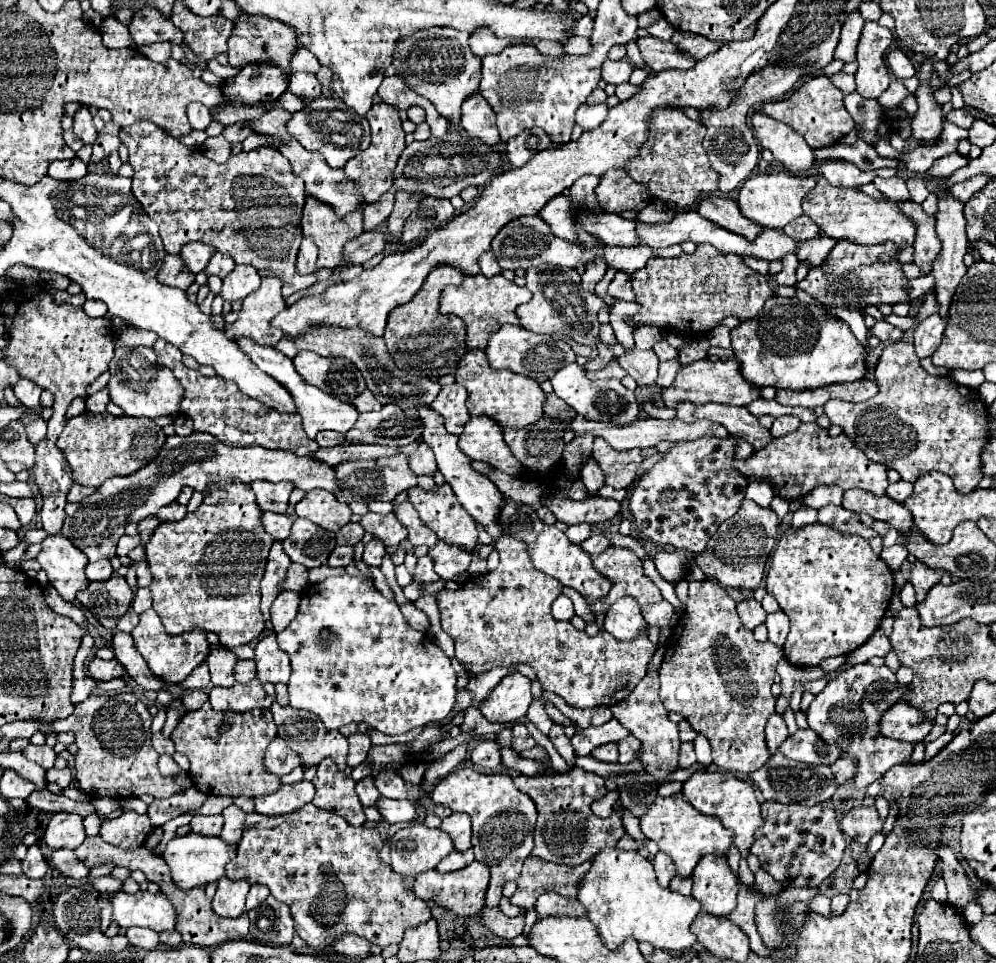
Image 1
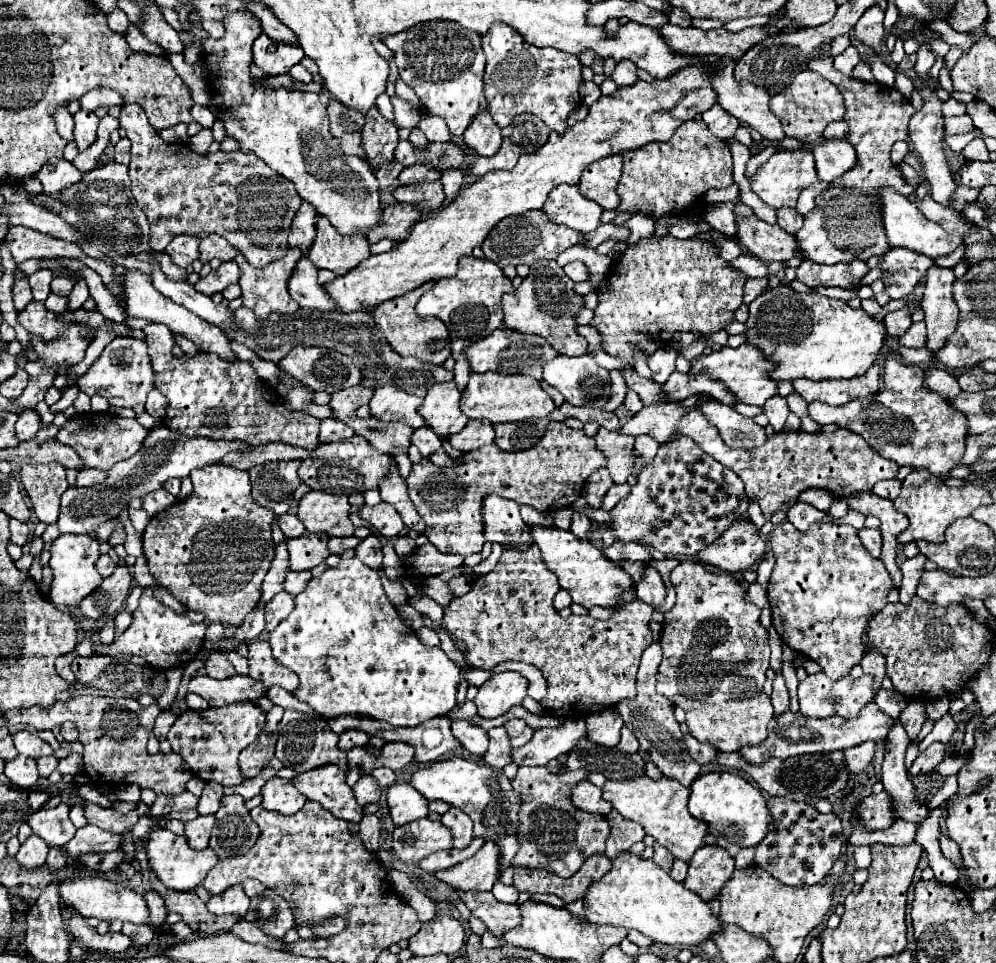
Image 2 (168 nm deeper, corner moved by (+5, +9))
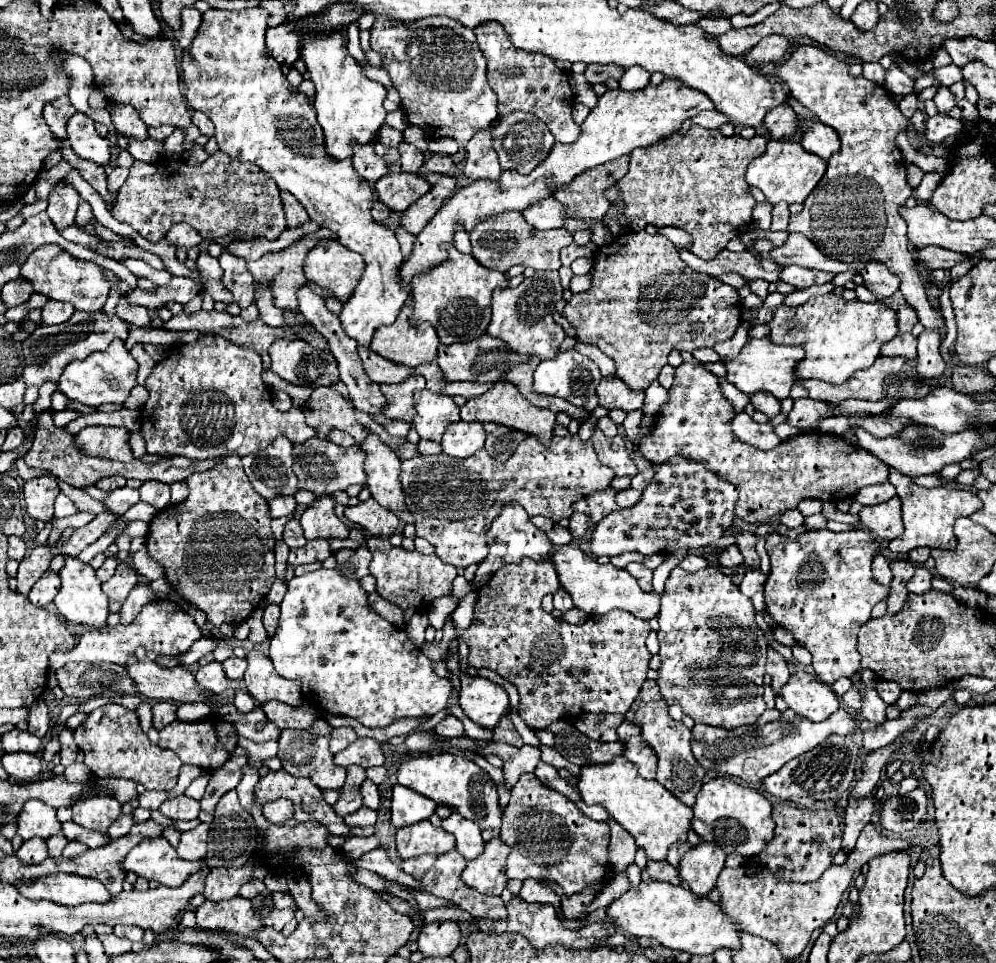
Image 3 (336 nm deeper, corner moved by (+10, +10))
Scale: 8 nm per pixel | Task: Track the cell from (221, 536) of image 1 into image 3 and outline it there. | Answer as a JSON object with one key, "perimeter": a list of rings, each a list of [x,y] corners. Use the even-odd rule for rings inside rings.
{"perimeter":[[[236,455],[224,457],[216,467],[212,467],[212,469],[204,471],[204,473],[192,473],[192,475],[186,479],[186,485],[188,485],[188,491],[190,491],[188,499],[182,501],[182,503],[178,503],[178,505],[168,505],[166,509],[158,511],[158,513],[154,515],[154,519],[150,521],[148,535],[146,535],[148,555],[150,555],[156,563],[160,563],[160,565],[164,567],[164,575],[166,575],[166,579],[168,579],[170,587],[172,587],[174,591],[178,591],[188,603],[192,603],[194,607],[198,607],[200,611],[204,611],[206,617],[208,617],[208,621],[210,621],[212,625],[216,625],[216,627],[220,627],[222,623],[240,625],[240,623],[258,607],[258,603],[268,595],[268,591],[270,591],[270,587],[272,587],[272,583],[274,583],[274,579],[276,579],[276,575],[274,575],[274,537],[272,537],[272,529],[270,529],[270,521],[272,521],[272,519],[270,519],[270,511],[268,511],[268,501],[252,489],[250,481],[248,481],[248,477],[246,477],[246,473],[244,473],[244,469],[242,469],[240,457],[236,457]]]}

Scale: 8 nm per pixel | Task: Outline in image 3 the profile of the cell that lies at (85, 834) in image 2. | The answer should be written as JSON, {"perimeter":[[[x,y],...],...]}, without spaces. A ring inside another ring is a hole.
{"perimeter":[[[120,815],[120,819],[116,819],[116,823],[112,823],[112,827],[108,829],[108,839],[116,841],[120,837],[124,837],[132,827],[132,815]]]}

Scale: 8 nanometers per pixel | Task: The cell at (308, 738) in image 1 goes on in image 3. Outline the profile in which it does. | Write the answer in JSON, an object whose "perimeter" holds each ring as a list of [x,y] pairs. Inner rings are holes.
{"perimeter":[[[284,729],[278,739],[278,759],[284,765],[284,771],[294,777],[308,777],[318,785],[320,789],[340,789],[346,779],[346,769],[340,765],[334,765],[334,755],[328,751],[328,737],[314,735],[304,729]]]}

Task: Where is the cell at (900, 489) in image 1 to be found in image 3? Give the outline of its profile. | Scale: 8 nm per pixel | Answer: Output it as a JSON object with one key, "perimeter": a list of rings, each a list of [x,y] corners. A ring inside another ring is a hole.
{"perimeter":[[[884,483],[884,485],[872,485],[872,487],[860,489],[854,499],[860,505],[878,505],[878,503],[892,499],[894,495],[896,495],[896,489],[890,483]]]}

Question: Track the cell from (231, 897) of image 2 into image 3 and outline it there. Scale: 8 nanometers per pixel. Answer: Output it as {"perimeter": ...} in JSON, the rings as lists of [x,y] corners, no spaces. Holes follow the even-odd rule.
{"perimeter":[[[240,895],[220,903],[204,901],[196,911],[196,919],[202,929],[224,929],[246,937],[254,937],[254,933],[262,927],[260,919],[252,913],[250,901]]]}

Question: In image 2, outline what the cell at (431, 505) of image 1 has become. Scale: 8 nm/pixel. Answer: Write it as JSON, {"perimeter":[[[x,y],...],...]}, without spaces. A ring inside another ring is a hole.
{"perimeter":[[[549,422],[545,436],[529,450],[511,454],[491,444],[463,454],[459,462],[461,464],[451,468],[439,468],[423,458],[413,464],[407,476],[407,486],[411,502],[427,524],[423,534],[429,542],[443,554],[461,556],[483,550],[485,536],[481,510],[485,496],[499,494],[541,512],[555,512],[571,506],[577,496],[583,494],[587,478],[607,464],[605,456],[595,446],[595,440],[587,438],[583,430],[567,428],[565,422]]]}

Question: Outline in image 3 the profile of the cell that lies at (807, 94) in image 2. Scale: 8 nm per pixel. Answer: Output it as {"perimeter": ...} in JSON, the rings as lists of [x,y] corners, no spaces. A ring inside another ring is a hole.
{"perimeter":[[[782,103],[768,111],[764,125],[768,127],[772,139],[794,139],[794,135],[800,131],[798,115],[790,103]]]}

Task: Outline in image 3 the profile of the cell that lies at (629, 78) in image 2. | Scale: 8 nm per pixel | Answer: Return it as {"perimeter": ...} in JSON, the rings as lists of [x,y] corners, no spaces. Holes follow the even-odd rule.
{"perimeter":[[[634,65],[622,73],[622,77],[618,79],[618,87],[624,91],[636,91],[636,89],[646,87],[648,81],[650,81],[650,73],[644,71],[644,67]]]}

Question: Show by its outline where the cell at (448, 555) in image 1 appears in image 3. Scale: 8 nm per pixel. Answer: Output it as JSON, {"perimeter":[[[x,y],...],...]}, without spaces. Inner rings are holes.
{"perimeter":[[[370,537],[366,541],[372,563],[370,575],[376,577],[376,591],[390,603],[416,609],[426,609],[436,597],[450,595],[452,581],[456,579],[456,567],[442,563],[436,555],[422,555],[418,551],[406,551],[402,547],[392,547],[384,537]]]}

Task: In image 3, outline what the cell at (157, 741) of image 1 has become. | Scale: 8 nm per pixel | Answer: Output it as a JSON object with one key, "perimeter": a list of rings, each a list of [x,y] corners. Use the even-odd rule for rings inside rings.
{"perimeter":[[[156,703],[152,707],[154,713],[154,727],[160,731],[166,725],[170,725],[172,721],[176,721],[176,707],[178,703]]]}

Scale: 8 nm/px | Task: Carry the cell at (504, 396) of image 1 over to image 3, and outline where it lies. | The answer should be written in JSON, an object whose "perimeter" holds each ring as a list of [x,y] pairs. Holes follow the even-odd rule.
{"perimeter":[[[494,383],[492,389],[488,389],[484,395],[478,395],[476,399],[468,399],[464,407],[460,407],[460,417],[462,421],[492,421],[498,425],[506,425],[518,431],[524,431],[528,435],[538,435],[542,443],[548,443],[552,437],[552,427],[556,423],[556,415],[550,409],[542,409],[542,407],[534,407],[528,399],[524,399],[524,395],[520,395],[520,391],[516,391],[516,387],[512,387],[512,383]]]}

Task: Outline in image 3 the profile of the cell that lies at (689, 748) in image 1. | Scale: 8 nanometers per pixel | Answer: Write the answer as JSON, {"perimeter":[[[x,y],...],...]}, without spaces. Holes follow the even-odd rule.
{"perimeter":[[[766,709],[754,727],[740,727],[734,731],[726,731],[726,729],[712,727],[712,725],[694,725],[690,743],[692,743],[692,753],[694,753],[696,761],[706,771],[740,777],[746,783],[760,783],[766,775],[776,773],[790,759],[818,747],[830,735],[848,737],[848,735],[856,733],[860,729],[860,723],[862,723],[860,717],[850,715],[844,709],[836,711],[822,723],[808,721],[800,715],[796,715],[792,709],[786,709],[786,711]]]}

